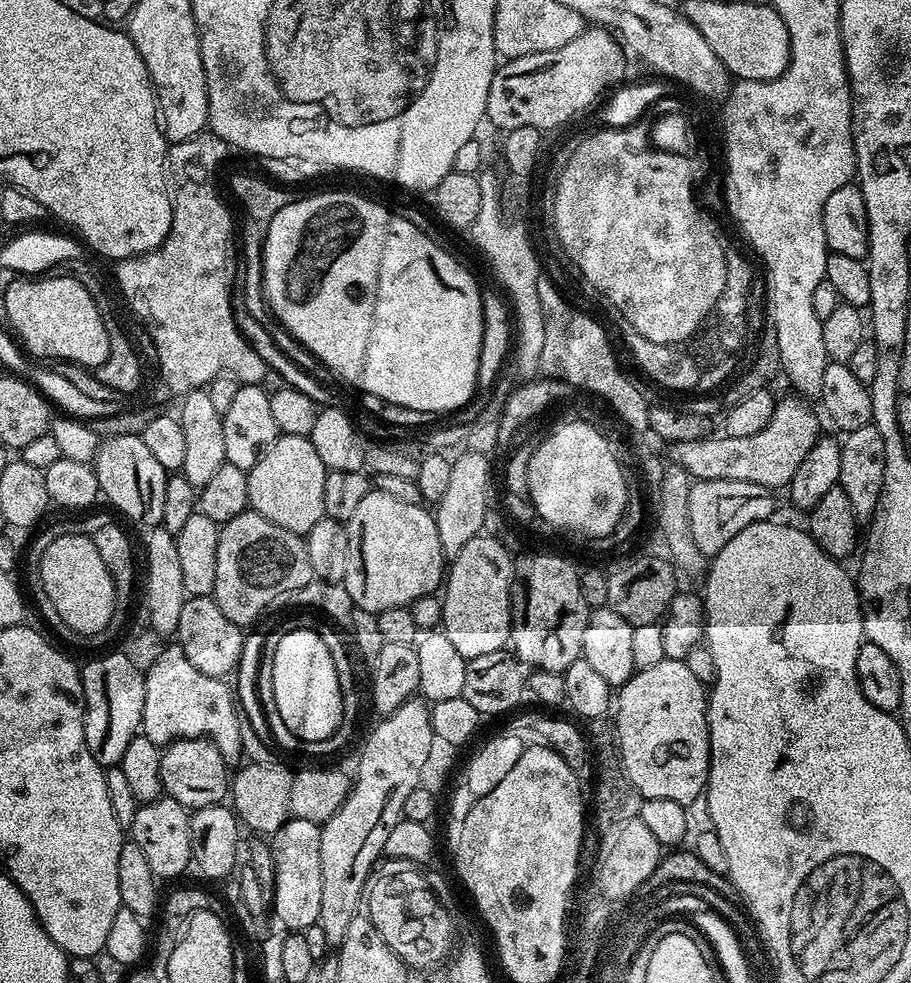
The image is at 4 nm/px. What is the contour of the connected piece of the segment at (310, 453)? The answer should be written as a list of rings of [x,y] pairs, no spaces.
[[[277,435],[276,441],[260,453],[253,468],[247,469],[249,509],[262,514],[262,518],[270,518],[270,522],[282,526],[282,530],[306,534],[314,522],[325,517],[322,502],[325,471],[322,458],[318,458],[318,450],[314,450],[309,437]]]

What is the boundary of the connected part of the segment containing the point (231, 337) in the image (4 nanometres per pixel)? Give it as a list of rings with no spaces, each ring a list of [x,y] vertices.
[[[211,130],[200,132],[197,136],[190,138],[186,142],[178,142],[171,145],[166,157],[166,179],[172,198],[170,234],[166,234],[164,241],[154,250],[143,252],[140,256],[131,256],[129,260],[119,261],[115,265],[116,280],[120,283],[118,290],[122,293],[126,304],[132,307],[133,314],[144,323],[144,328],[148,331],[148,336],[152,339],[153,346],[156,347],[156,356],[160,359],[160,372],[164,375],[164,380],[168,383],[169,390],[180,392],[179,394],[187,394],[203,389],[214,377],[225,374],[234,374],[241,385],[244,386],[263,385],[265,383],[264,379],[270,376],[270,370],[266,366],[266,362],[262,362],[262,358],[258,358],[256,351],[248,345],[246,338],[238,330],[238,326],[234,322],[234,314],[232,313],[232,294],[234,291],[234,281],[236,280],[236,269],[238,267],[238,248],[237,245],[236,248],[232,245],[232,216],[228,213],[227,206],[220,201],[220,196],[216,193],[216,180],[212,177],[216,172],[216,167],[223,162],[224,155],[229,155],[229,152],[228,143],[214,135]]]

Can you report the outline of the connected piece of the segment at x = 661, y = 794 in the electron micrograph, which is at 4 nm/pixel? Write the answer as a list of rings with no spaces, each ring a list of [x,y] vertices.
[[[665,659],[658,662],[658,666],[650,666],[650,670],[637,670],[633,672],[632,677],[624,684],[619,685],[618,695],[615,697],[614,704],[618,709],[620,707],[620,717],[615,717],[616,740],[620,743],[620,762],[624,766],[624,773],[628,776],[628,781],[638,789],[644,800],[653,800],[662,798],[670,802],[678,802],[685,806],[691,806],[696,799],[705,795],[708,787],[708,767],[710,766],[710,734],[708,733],[708,697],[706,686],[694,678],[690,666],[686,666],[683,660]]]

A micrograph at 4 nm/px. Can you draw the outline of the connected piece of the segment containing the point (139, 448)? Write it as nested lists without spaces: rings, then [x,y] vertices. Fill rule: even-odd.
[[[140,435],[105,439],[96,451],[94,467],[103,499],[108,499],[122,515],[129,516],[136,524],[162,525],[162,502],[166,502],[169,473],[158,466]]]

